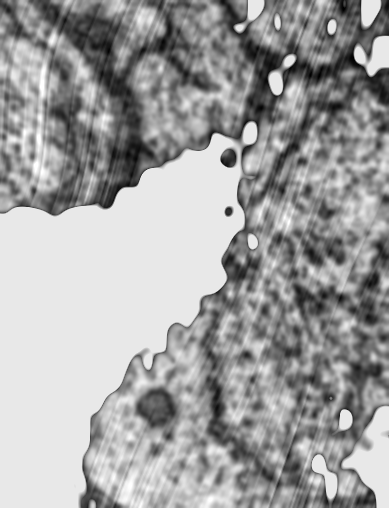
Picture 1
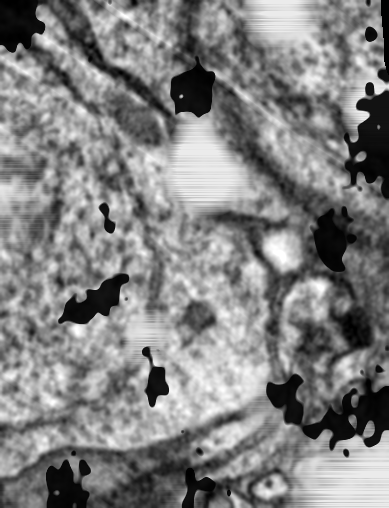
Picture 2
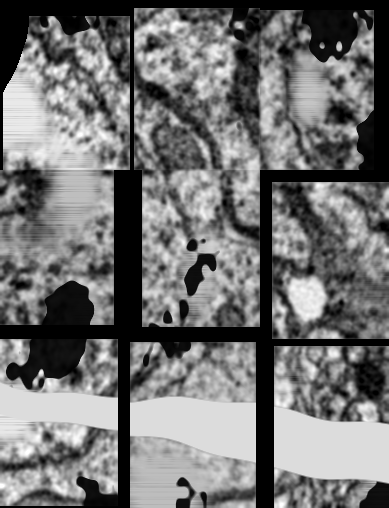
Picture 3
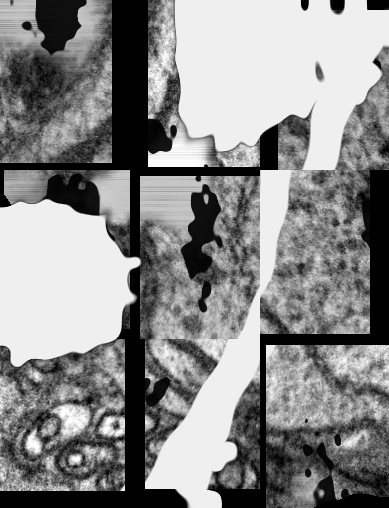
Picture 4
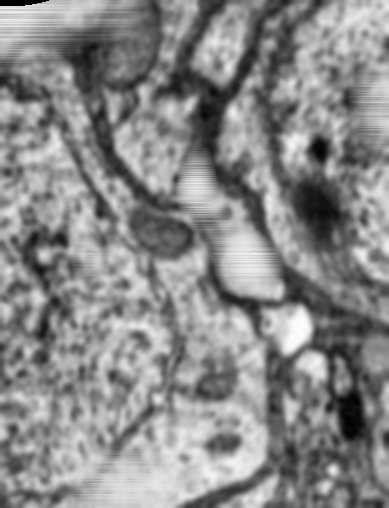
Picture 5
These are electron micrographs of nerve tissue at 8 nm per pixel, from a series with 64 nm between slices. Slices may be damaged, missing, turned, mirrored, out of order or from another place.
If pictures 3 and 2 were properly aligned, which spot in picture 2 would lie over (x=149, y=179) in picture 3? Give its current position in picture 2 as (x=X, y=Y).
(x=106, y=170)

